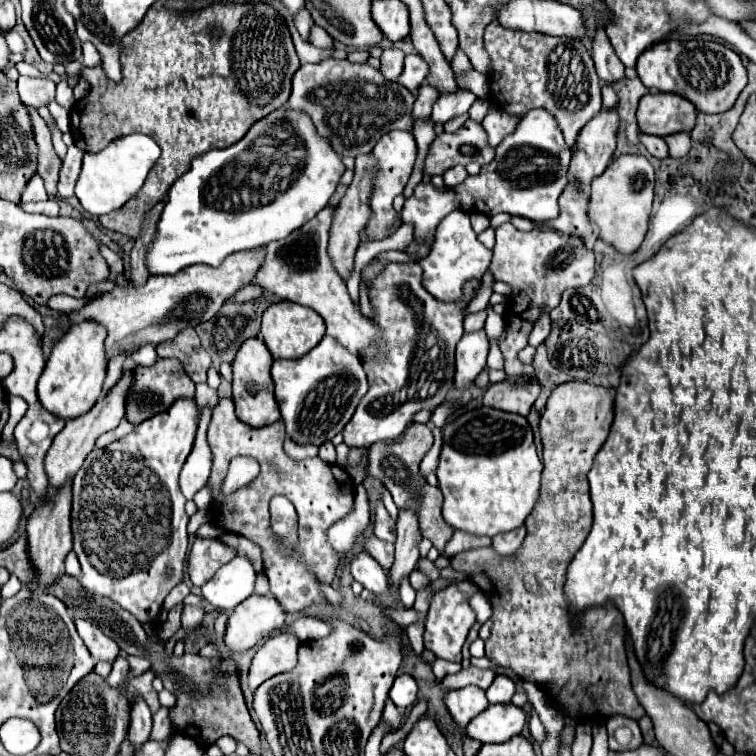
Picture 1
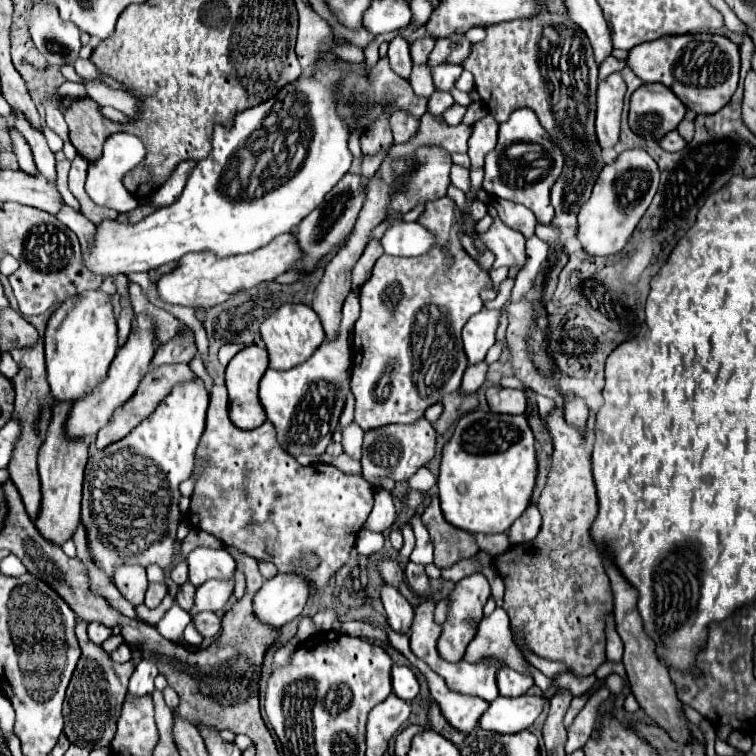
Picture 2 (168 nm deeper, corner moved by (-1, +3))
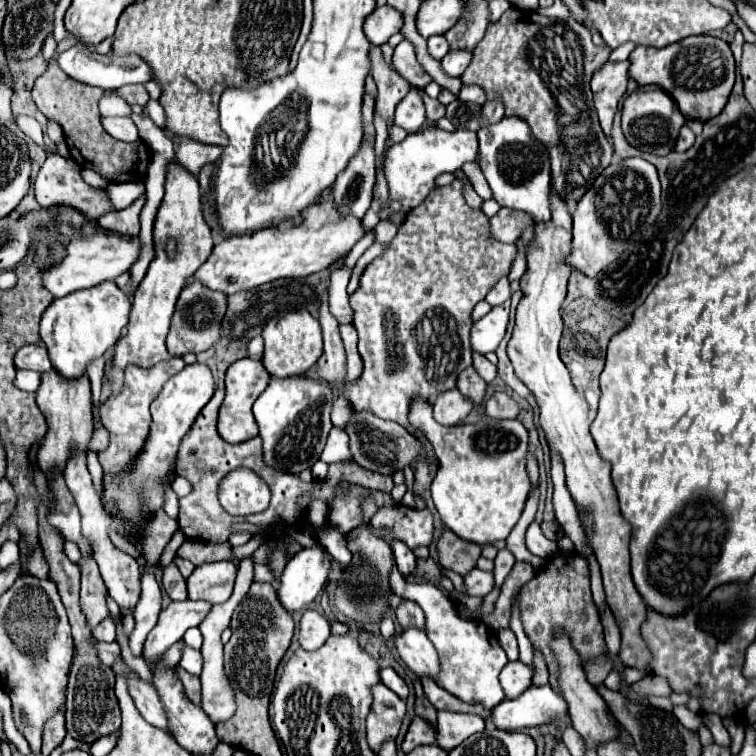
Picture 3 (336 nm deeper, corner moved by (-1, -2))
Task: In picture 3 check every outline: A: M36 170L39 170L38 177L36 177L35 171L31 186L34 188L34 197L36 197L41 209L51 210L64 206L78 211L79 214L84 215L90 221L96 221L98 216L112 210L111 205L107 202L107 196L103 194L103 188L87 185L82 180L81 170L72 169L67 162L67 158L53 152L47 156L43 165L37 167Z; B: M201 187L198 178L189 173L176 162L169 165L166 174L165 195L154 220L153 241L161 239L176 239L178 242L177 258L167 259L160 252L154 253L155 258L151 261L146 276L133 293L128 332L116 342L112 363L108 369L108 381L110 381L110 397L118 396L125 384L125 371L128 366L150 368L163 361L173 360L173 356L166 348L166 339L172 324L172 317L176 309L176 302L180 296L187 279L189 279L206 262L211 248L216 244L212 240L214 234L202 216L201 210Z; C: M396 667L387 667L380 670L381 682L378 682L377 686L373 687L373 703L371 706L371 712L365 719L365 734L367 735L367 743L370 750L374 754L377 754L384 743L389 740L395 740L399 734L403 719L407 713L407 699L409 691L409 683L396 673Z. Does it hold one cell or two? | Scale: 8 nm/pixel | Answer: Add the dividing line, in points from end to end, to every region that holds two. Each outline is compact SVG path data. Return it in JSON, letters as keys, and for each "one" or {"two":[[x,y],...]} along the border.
{"A":"one","B":"one","C":{"two":[[380,682],[392,691],[404,700]]}}

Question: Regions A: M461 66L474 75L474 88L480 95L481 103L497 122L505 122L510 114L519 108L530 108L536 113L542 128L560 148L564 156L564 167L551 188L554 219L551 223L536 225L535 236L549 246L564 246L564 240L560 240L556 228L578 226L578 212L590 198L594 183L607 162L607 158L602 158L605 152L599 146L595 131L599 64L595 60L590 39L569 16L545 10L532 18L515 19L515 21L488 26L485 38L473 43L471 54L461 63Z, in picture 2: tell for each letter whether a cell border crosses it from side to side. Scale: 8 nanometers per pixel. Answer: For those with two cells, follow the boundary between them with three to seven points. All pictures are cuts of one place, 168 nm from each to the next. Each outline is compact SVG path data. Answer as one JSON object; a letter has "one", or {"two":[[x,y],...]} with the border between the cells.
{"A":"one"}

